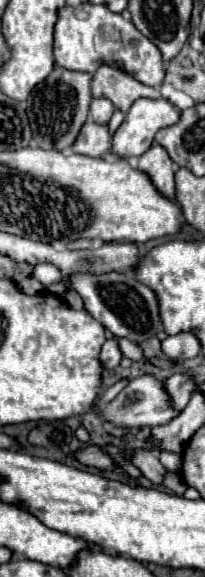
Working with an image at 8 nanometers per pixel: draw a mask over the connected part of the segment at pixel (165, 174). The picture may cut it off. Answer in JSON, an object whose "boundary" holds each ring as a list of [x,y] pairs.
{"boundary":[[[154,143],[138,161],[138,169],[148,173],[152,177],[152,183],[156,185],[156,189],[166,195],[166,197],[174,197],[174,163],[170,159],[170,155],[164,151],[164,147],[160,147],[158,143]]]}

